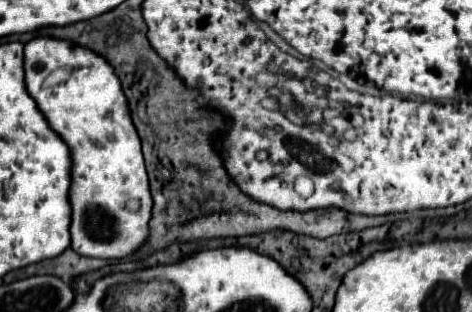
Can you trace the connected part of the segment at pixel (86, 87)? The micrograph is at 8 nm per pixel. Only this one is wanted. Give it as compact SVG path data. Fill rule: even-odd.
M35 38L27 42L23 64L29 96L37 102L37 108L45 116L49 128L57 132L71 152L71 248L89 258L123 258L135 252L147 240L153 200L141 156L141 140L131 122L119 78L95 52L55 38ZM61 70L69 70L65 80L57 76Z

